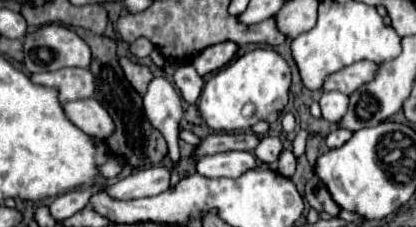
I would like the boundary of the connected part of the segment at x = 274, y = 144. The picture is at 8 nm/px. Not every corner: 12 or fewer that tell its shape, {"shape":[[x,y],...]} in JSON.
{"shape":[[263,136],[255,156],[275,164],[283,150],[281,138]]}

